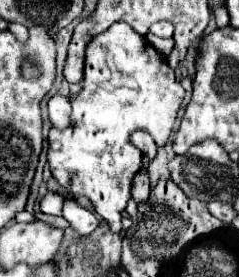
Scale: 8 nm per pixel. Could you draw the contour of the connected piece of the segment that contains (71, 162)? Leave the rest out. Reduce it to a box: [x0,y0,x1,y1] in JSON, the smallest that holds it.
[49,22,185,232]

